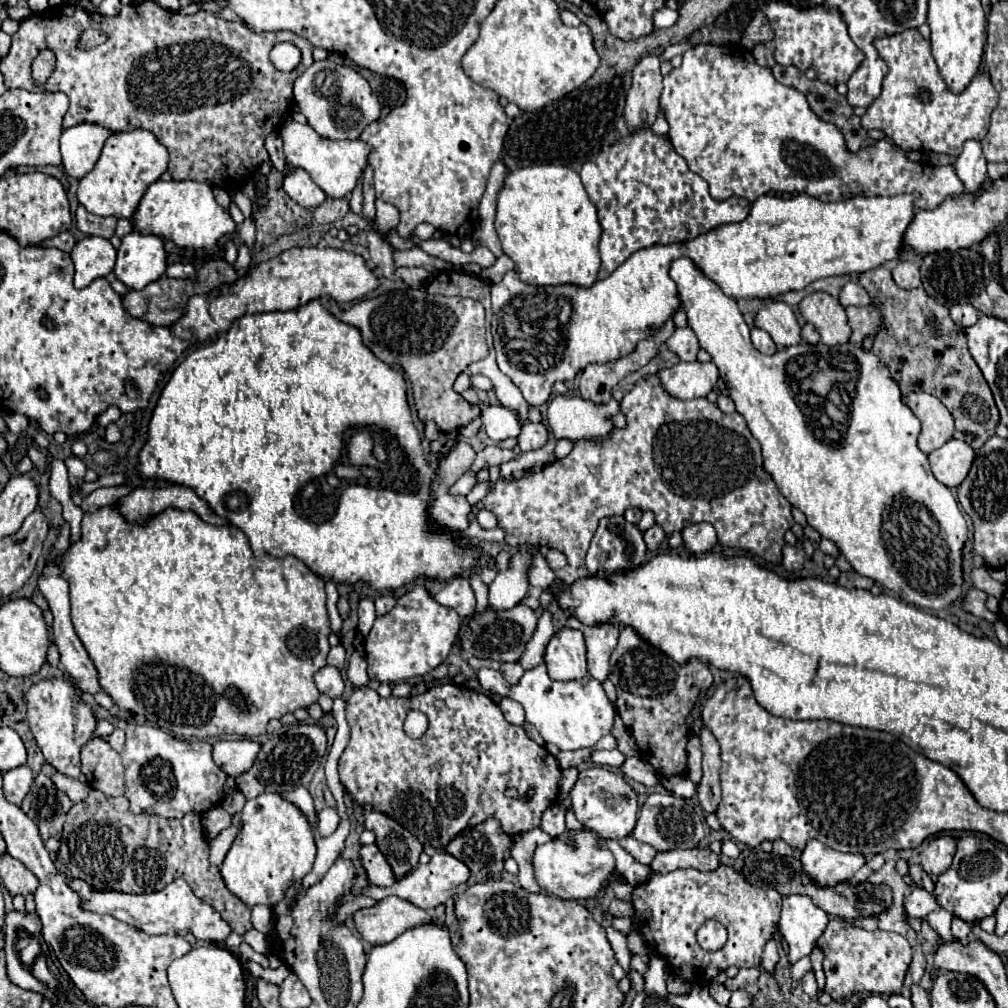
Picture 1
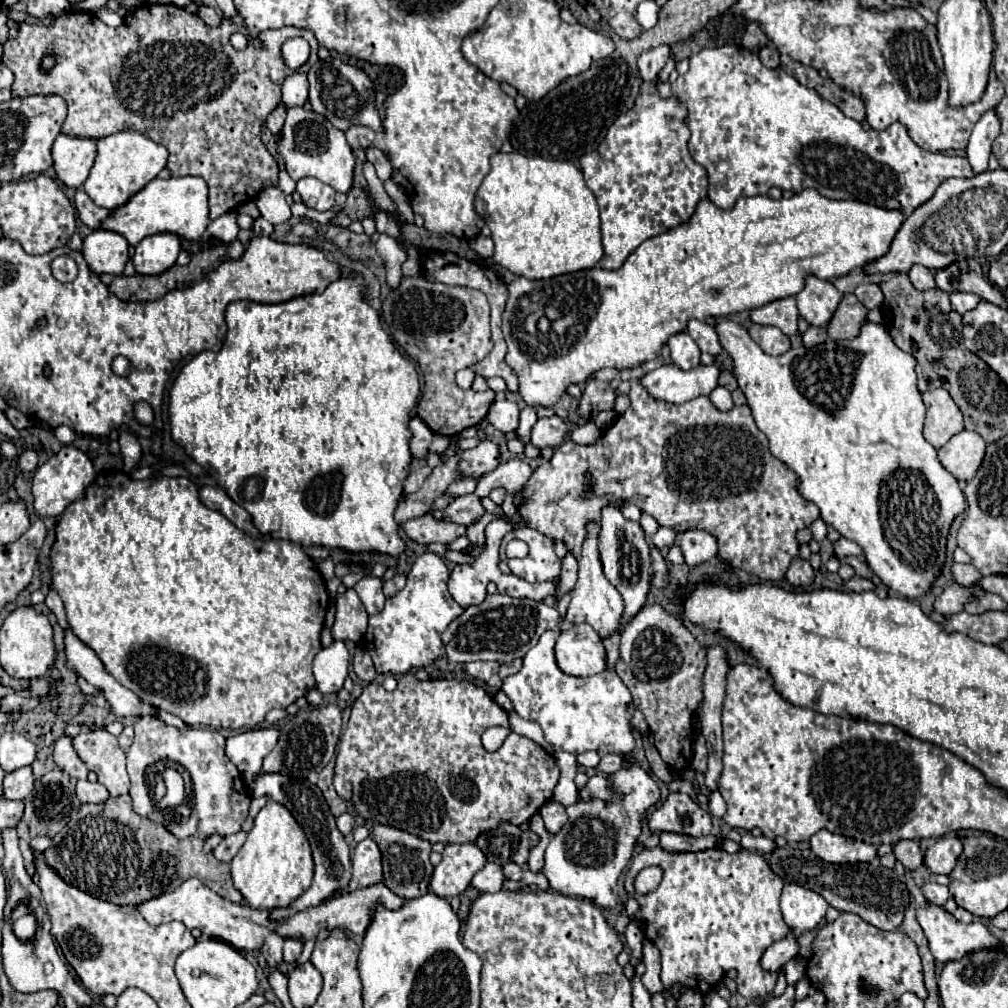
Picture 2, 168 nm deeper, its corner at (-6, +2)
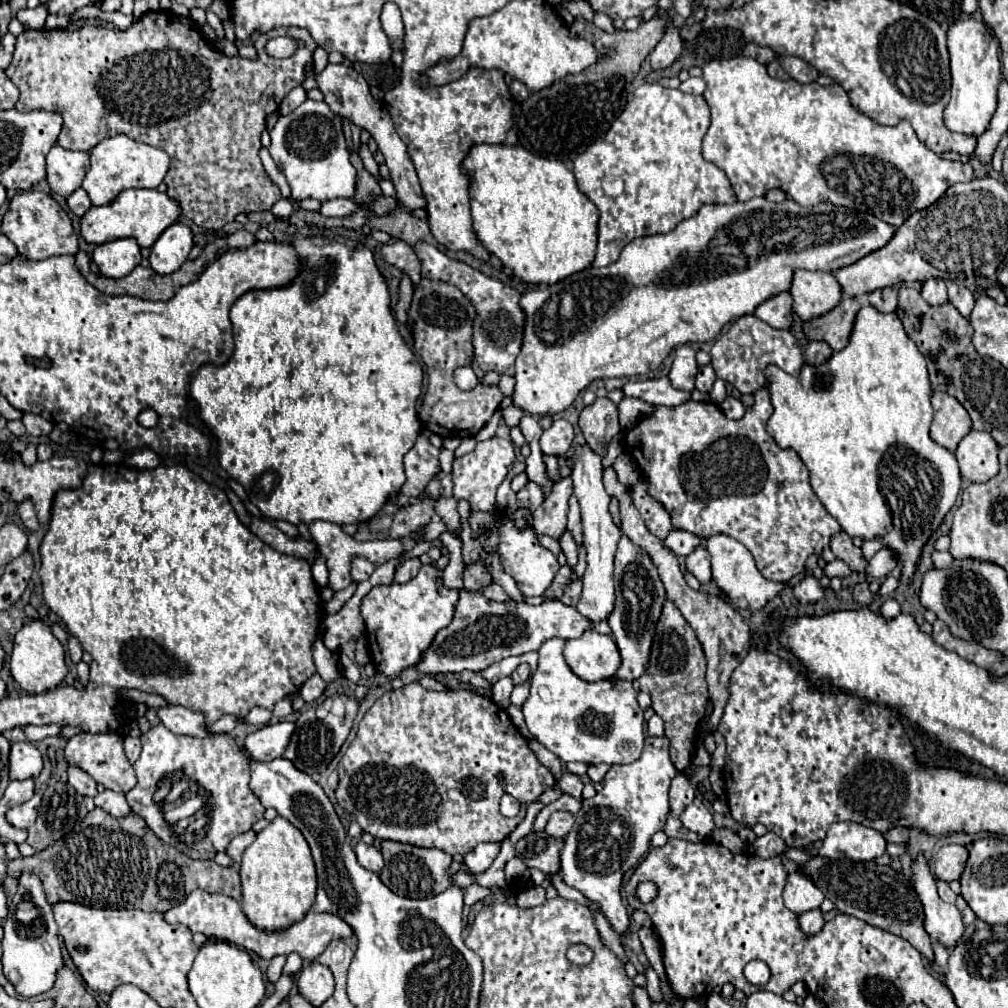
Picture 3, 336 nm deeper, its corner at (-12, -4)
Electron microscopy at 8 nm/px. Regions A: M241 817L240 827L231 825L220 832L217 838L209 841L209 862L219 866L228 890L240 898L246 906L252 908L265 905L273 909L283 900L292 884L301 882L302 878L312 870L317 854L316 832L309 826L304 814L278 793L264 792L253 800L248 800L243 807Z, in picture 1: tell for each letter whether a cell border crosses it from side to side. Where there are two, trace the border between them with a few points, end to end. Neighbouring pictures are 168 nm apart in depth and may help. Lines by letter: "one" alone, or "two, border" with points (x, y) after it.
A: two, border (239, 827), (230, 847), (219, 867)

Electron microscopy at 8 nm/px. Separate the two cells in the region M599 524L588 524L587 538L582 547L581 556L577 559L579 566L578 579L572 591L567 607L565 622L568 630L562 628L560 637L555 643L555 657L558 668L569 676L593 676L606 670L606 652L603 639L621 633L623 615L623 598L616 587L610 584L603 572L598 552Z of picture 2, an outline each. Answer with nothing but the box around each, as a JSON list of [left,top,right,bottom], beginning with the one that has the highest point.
[[566,524,623,639],[555,623,606,676]]

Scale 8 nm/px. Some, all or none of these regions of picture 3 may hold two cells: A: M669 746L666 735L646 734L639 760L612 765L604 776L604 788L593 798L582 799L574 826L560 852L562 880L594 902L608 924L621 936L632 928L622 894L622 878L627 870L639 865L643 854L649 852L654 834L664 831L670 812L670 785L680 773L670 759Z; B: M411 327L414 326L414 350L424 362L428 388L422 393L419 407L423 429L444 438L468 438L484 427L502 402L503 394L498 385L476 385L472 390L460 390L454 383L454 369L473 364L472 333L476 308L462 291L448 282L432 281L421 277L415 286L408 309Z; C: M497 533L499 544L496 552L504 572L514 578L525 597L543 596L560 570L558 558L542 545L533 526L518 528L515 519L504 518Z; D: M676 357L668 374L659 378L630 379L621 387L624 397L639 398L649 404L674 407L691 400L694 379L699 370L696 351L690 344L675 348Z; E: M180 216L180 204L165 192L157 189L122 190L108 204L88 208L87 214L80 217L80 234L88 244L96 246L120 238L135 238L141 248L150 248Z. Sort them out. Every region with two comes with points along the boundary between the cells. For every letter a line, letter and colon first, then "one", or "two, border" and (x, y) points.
A: one
B: one
C: one
D: two, border (666, 374), (666, 377), (675, 387), (684, 389), (689, 393)
E: one

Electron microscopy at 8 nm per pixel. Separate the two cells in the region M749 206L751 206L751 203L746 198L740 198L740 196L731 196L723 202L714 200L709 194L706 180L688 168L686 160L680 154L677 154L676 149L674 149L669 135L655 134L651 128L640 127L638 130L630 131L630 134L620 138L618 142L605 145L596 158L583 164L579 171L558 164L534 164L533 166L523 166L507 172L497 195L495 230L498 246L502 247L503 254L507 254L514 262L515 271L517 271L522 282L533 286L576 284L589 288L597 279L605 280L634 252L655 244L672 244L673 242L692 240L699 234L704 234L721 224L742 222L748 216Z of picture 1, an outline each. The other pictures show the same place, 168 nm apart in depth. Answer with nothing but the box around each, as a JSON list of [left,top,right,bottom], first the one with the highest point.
[[579,127,751,280],[495,164,601,288]]

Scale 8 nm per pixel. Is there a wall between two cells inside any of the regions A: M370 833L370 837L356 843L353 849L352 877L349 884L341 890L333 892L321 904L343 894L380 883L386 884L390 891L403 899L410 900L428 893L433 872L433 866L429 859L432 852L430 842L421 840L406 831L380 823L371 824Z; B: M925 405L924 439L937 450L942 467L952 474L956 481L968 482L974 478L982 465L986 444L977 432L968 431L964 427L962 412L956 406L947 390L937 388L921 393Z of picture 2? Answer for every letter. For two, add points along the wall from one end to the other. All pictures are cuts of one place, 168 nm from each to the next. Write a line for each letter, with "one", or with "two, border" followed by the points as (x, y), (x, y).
A: two, border (370, 837), (381, 854), (383, 882)
B: two, border (964, 429), (955, 433), (937, 451)

